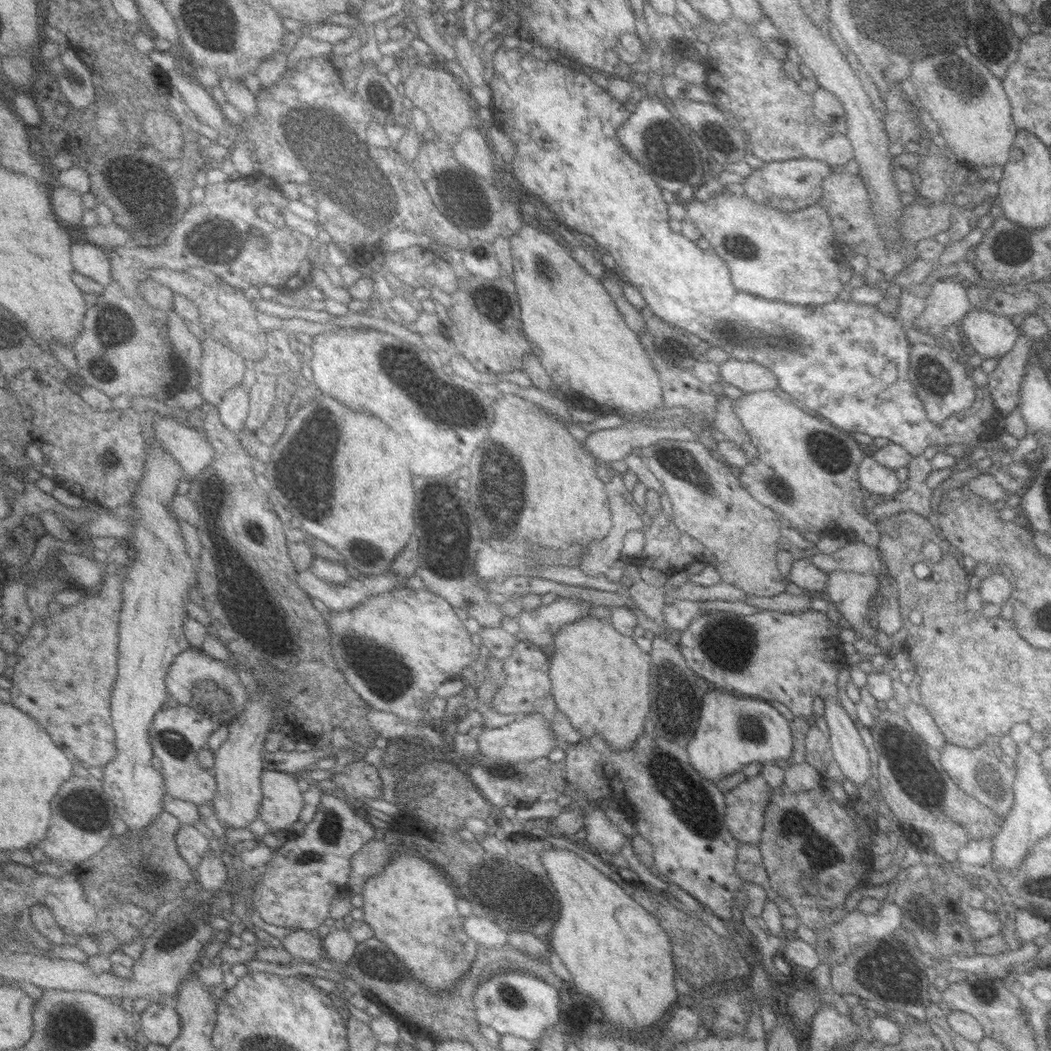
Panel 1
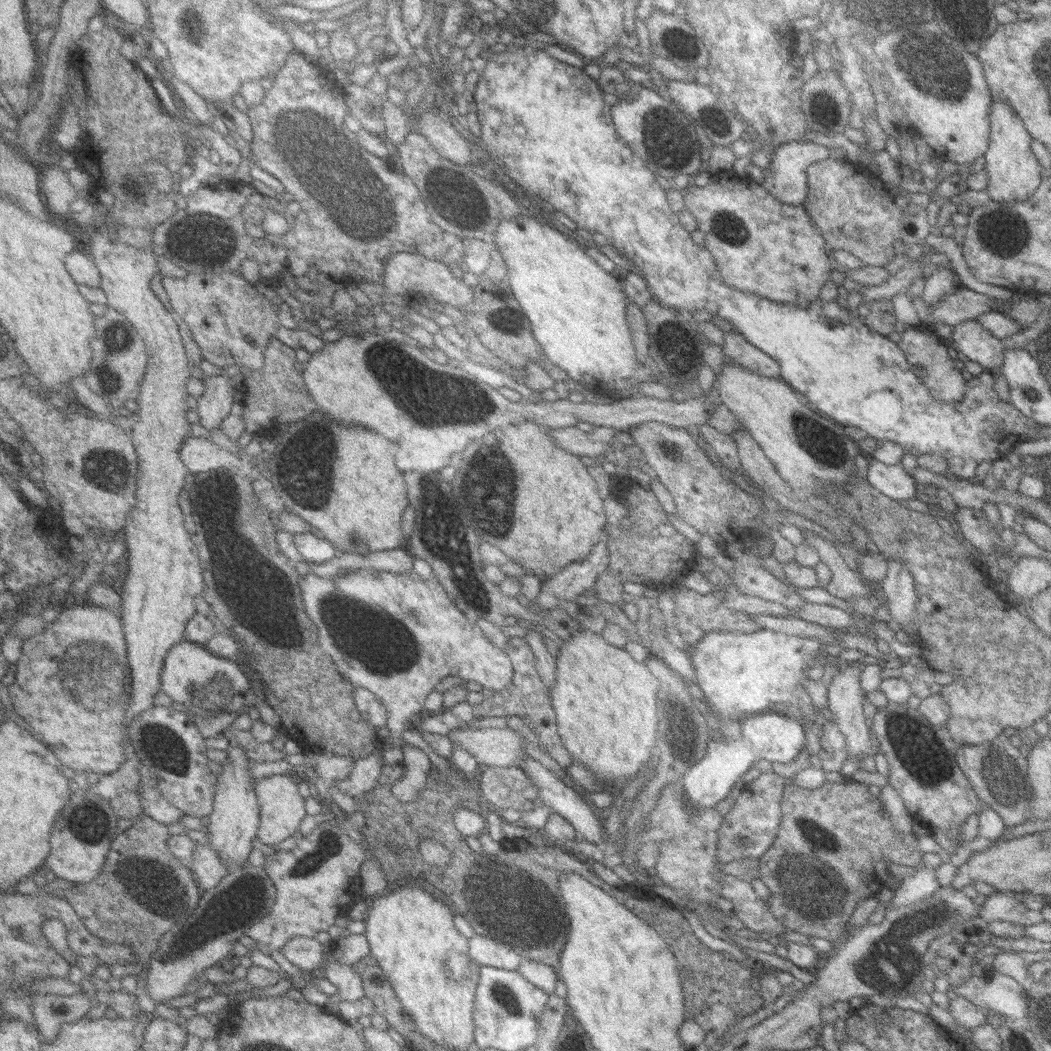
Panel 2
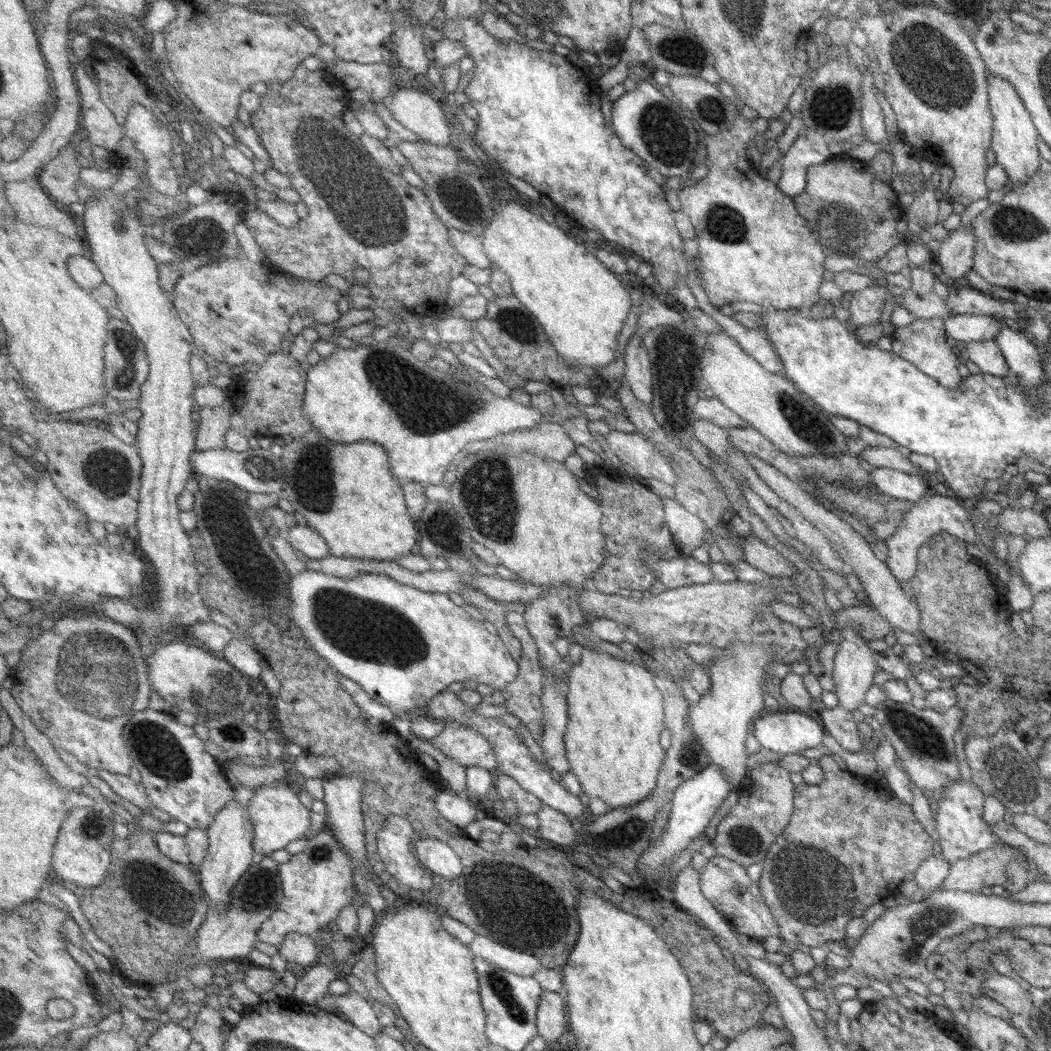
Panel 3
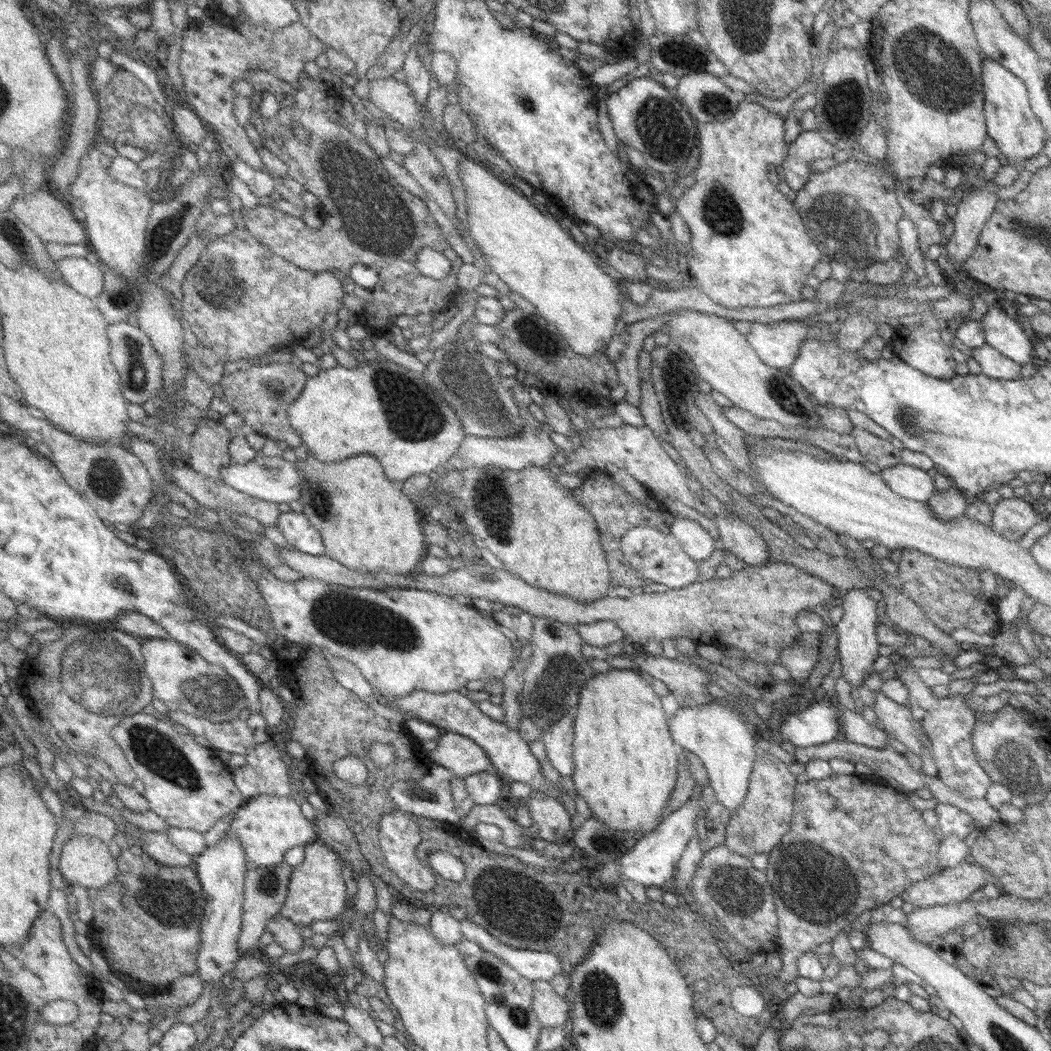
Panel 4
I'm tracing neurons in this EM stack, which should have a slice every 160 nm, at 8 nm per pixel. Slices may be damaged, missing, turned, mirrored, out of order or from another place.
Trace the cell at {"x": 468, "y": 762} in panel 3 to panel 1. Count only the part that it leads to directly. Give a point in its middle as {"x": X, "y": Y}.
{"x": 525, "y": 739}

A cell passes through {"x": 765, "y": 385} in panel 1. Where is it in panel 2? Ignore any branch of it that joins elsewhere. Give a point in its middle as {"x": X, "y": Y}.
{"x": 736, "y": 347}

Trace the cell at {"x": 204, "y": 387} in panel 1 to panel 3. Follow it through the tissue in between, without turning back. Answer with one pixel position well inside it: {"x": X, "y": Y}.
{"x": 214, "y": 424}

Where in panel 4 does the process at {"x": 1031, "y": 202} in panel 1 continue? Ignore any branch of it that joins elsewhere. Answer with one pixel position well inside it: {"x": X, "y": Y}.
{"x": 1011, "y": 126}

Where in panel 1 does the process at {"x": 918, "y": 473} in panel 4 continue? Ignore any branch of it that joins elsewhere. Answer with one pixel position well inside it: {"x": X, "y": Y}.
{"x": 877, "y": 480}

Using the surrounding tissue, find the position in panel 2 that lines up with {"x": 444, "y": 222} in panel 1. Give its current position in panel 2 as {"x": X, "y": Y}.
{"x": 434, "y": 222}

